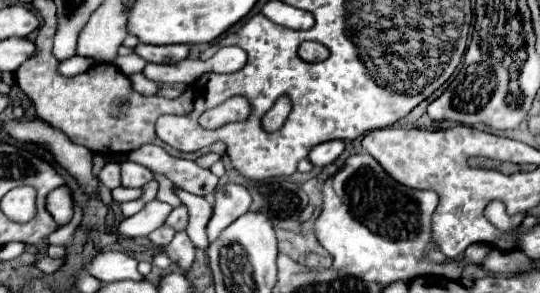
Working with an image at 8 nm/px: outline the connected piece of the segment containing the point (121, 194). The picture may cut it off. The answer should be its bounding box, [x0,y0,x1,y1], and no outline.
[111,186,141,202]

